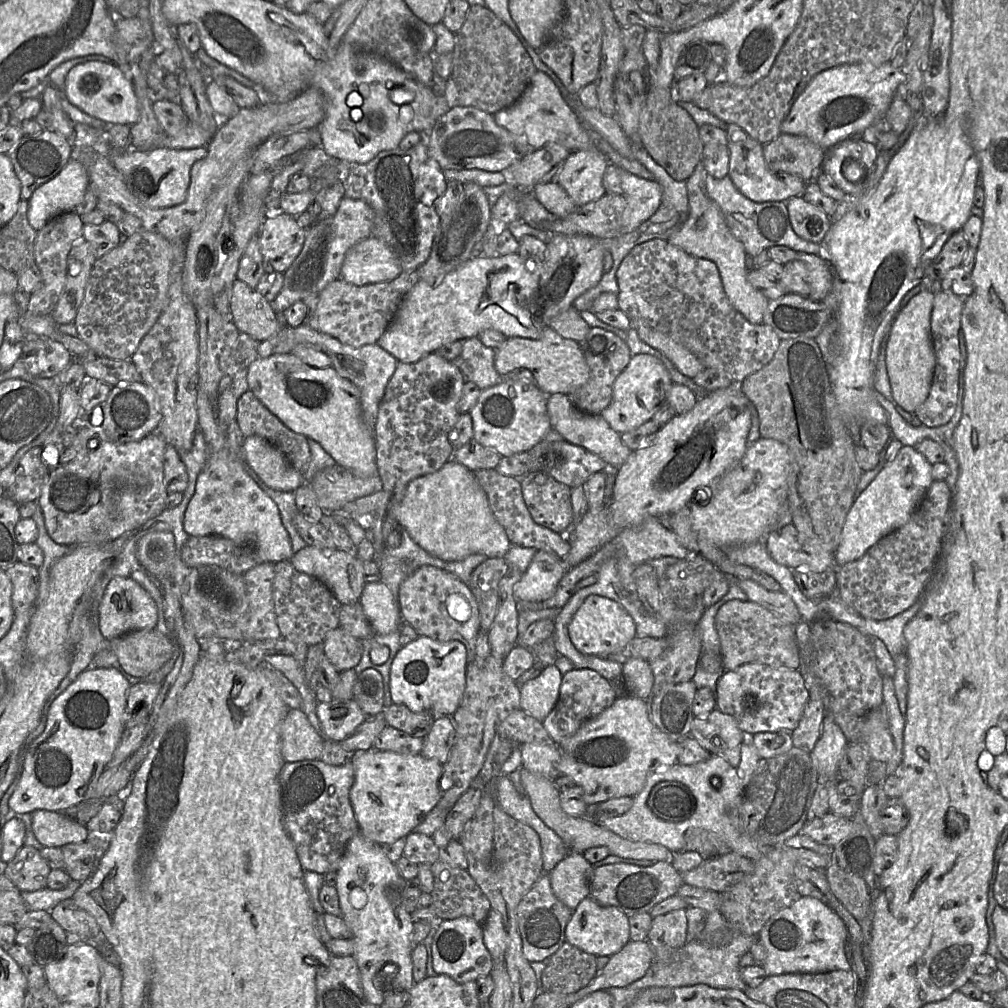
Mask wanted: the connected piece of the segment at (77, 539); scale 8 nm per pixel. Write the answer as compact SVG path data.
M81 412L72 423L77 429L77 435L71 446L65 448L60 464L49 469L37 501L46 531L59 545L105 544L114 541L166 509L168 493L164 482L164 455L168 444L162 435L153 432L138 441L116 443L107 439L103 426L94 426L90 418L91 413Z

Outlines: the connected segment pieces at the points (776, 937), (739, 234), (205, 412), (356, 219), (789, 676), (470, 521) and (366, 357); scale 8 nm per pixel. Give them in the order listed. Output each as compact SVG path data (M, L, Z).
M799 897L792 905L775 913L761 929L758 940L767 952L762 967L767 976L851 970L845 954L848 939L844 922L826 903L813 897Z
M707 175L705 191L715 201L733 234L744 244L747 255L753 259L761 250L784 245L797 252L820 254L822 245L804 240L793 230L788 208L783 201L755 202L744 196L733 184L729 175L718 179Z
M199 387L197 391L197 401L196 401L196 406L197 406L197 415L198 415L198 428L202 431L204 435L204 440L206 444L206 461L203 466L202 471L198 475L197 481L196 481L196 489L195 493L188 504L188 507L184 513L184 519L183 519L183 528L185 532L189 536L206 536L206 535L218 535L224 538L227 538L231 541L233 541L236 544L251 544L255 547L257 551L257 555L260 561L262 562L271 562L271 563L278 563L282 560L290 560L292 557L293 550L291 546L291 541L289 538L289 535L284 528L279 510L277 508L277 505L263 492L263 490L259 487L258 483L250 476L250 474L247 471L246 464L243 460L243 445L242 445L242 450L239 452L234 452L232 448L230 448L228 444L228 437L227 433L224 433L221 431L218 425L218 418L217 418L217 398L214 399L214 411L213 411L213 406L211 402L211 398L209 398Z
M344 197L336 213L322 221L313 222L306 230L303 248L292 265L284 272L284 283L277 297L270 302L276 315L282 313L297 301L319 293L333 280L340 277L340 271L347 252L358 242L372 236L374 212L362 200Z
M748 663L724 671L716 687L717 709L733 716L746 735L779 730L791 733L798 726L809 697L806 682L798 669L763 663Z
M454 460L448 461L434 473L412 480L406 488L403 499L397 505L390 506L390 503L390 495L381 489L345 504L341 511L335 513L342 513L350 517L360 517L365 514L391 512L399 527L406 530L415 543L431 555L444 561L458 561L472 554L483 554L487 557L504 557L511 547L511 542L504 528L493 515L487 495L476 480L474 473Z
M307 323L295 328L284 326L275 336L261 342L257 353L258 357L267 358L275 354L291 353L298 345L310 346L327 354L332 361L331 367L360 390L363 419L368 427L374 429L380 402L384 396L386 386L396 370L398 361L376 343L352 347L312 329Z

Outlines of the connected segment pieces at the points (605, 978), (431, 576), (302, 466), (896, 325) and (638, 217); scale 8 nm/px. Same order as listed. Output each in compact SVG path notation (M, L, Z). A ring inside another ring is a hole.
M629 941L610 957L601 973L590 984L568 997L568 1007L598 990L625 987L641 979L653 962L653 953L645 941Z
M421 566L401 583L398 603L403 623L411 625L418 636L438 642L458 640L466 646L468 663L475 660L476 640L481 628L478 605L469 587L458 576L433 566Z
M249 390L237 400L236 420L245 438L257 435L266 439L304 476L311 456L308 438L285 426Z
M923 290L896 314L889 327L886 345L886 367L892 395L904 410L914 413L927 399L936 363L931 339L931 312L934 294Z
M621 169L622 195L626 199L626 208L622 216L621 234L636 230L642 223L648 220L659 208L663 190L656 180L647 180L637 177L624 169Z

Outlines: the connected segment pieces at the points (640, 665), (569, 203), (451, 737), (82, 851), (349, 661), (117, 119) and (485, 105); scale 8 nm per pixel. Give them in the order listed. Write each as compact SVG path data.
M633 658L623 663L619 682L627 695L648 700L654 686L654 675L648 661Z
M556 181L536 185L533 195L546 210L558 217L565 217L581 207Z
M453 715L437 718L429 734L424 738L421 755L438 760L444 764L456 741L456 729Z
M88 841L69 843L60 847L64 858L64 871L73 880L85 881L95 866L94 847Z
M337 627L327 634L324 640L324 653L340 673L353 669L362 657L362 640Z
M87 61L72 67L65 78L65 94L71 104L107 123L132 126L139 119L133 83L112 62Z
M470 6L461 29L455 34L451 78L457 84L460 106L474 107L489 114L508 108L523 94L536 73L529 54L513 31L486 6Z

